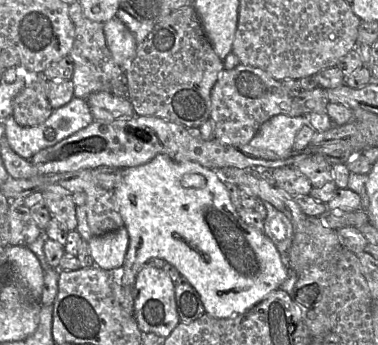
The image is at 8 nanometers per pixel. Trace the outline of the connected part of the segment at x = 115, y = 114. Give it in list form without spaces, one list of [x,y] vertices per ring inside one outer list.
[[[100,90],[91,93],[86,100],[95,120],[112,121],[135,116],[133,105],[125,96]]]

